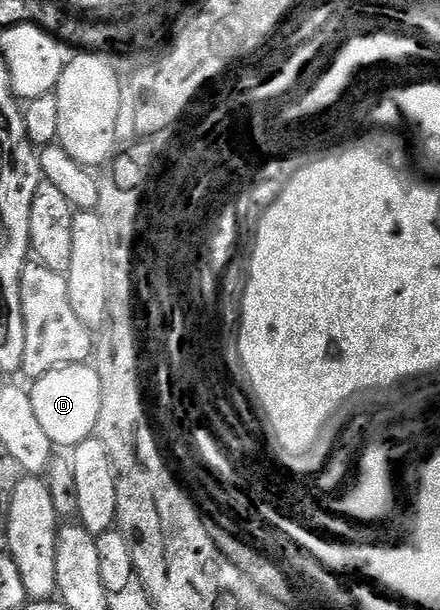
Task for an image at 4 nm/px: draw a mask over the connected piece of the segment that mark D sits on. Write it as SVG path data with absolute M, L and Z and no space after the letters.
M89 362L57 366L36 379L29 390L29 399L39 425L43 427L43 432L47 432L47 440L51 440L57 448L72 448L94 437L99 420L99 404L103 404L106 388L102 371L96 370Z

